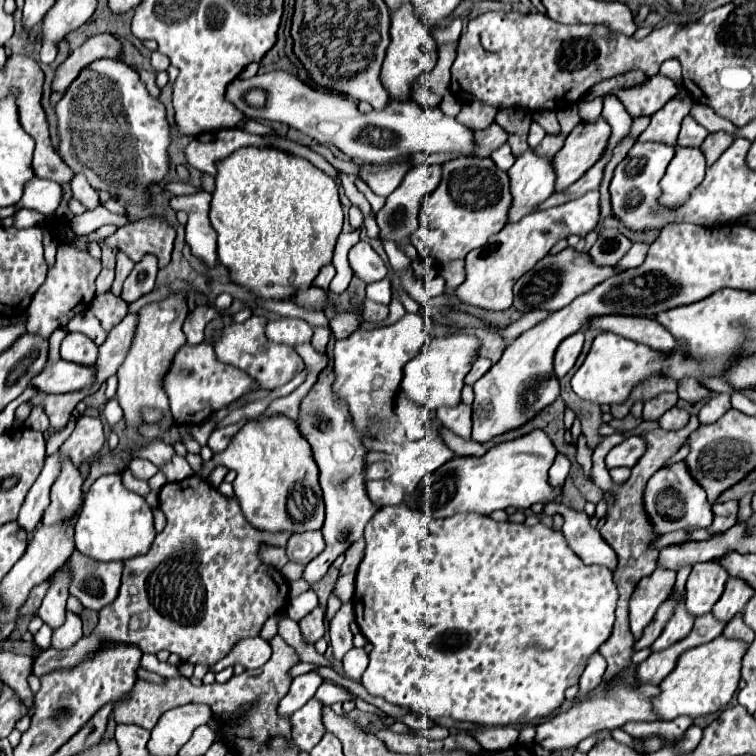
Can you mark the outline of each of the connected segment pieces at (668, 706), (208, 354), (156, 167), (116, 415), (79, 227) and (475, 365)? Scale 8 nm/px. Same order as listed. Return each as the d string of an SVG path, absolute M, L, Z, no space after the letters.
M716 637L714 641L694 647L680 655L676 669L658 685L660 693L652 699L652 709L662 721L676 717L704 717L718 709L724 709L734 697L740 681L740 661L746 653L746 645L736 639Z
M202 341L200 345L184 345L172 363L170 373L166 375L166 393L170 399L170 411L176 421L176 425L198 425L204 419L208 419L214 411L230 405L234 399L242 397L248 391L256 389L256 383L244 375L244 371L218 363L214 353L210 351L210 343Z
M100 59L90 63L80 71L80 75L66 89L64 97L56 105L58 119L58 155L72 169L74 175L84 175L94 189L104 189L112 197L118 197L124 205L150 205L148 187L152 183L160 183L166 179L170 171L170 155L168 147L172 141L170 123L166 119L166 107L160 99L152 97L146 85L140 81L140 75L134 67L124 63L122 59Z
M110 399L110 401L104 405L102 415L104 415L104 419L108 421L108 425L116 425L116 423L122 419L122 407L118 405L116 399Z
M100 205L100 207L96 207L96 209L92 209L92 211L86 211L86 213L82 213L82 215L72 217L72 221L70 221L72 231L74 231L76 235L92 233L92 231L96 231L98 227L102 227L102 225L106 225L106 223L114 223L116 227L122 227L122 225L124 225L124 219L122 219L120 215L110 213L106 207Z
M476 355L476 359L472 361L472 369L470 369L470 373L466 375L466 383L476 383L488 369L490 369L490 365L492 365L492 361L488 361L486 357L480 357L480 355Z

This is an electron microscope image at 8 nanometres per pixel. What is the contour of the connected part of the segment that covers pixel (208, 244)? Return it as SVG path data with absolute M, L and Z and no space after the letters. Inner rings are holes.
M198 191L194 195L174 196L169 205L174 211L188 213L186 243L202 263L212 267L216 263L216 233L208 221L210 197L208 191Z

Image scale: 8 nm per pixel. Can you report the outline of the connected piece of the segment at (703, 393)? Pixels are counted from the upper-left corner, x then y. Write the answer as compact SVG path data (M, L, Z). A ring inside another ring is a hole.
M687 378L680 381L677 392L680 399L690 403L698 402L711 393L710 390L702 387L694 378Z

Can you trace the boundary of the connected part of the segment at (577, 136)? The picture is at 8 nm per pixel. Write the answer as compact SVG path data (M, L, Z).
M602 117L596 123L582 121L570 131L562 149L552 157L556 191L570 187L602 157L608 137L610 127Z

